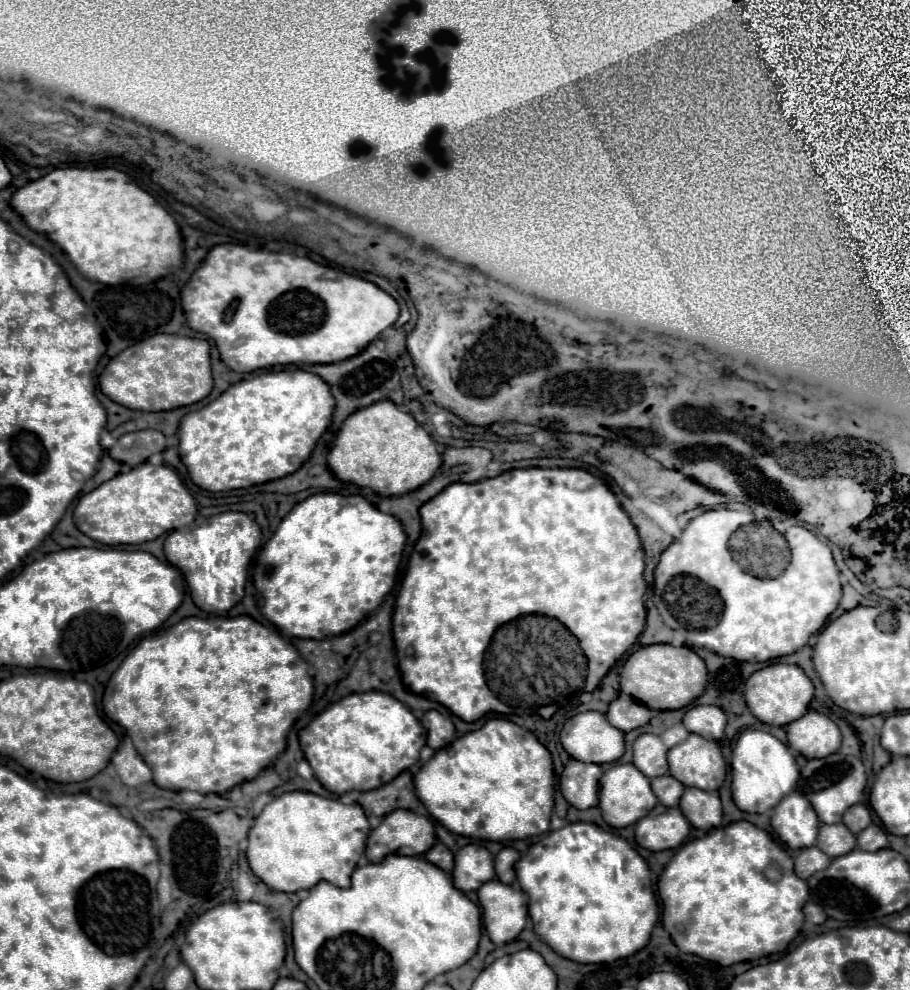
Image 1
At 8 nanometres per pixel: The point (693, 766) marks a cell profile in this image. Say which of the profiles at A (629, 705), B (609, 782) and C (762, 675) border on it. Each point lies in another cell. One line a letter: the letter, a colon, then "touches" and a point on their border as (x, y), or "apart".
A: apart
B: apart
C: apart

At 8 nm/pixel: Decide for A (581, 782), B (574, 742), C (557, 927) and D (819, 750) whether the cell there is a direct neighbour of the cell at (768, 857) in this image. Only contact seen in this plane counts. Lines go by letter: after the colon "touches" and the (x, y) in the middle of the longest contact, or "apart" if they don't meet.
A: apart
B: apart
C: touches (659, 905)
D: apart

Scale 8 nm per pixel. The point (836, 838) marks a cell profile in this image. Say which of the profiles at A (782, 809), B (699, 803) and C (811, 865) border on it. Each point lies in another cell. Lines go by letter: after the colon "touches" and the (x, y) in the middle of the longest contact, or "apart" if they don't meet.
A: touches (817, 834)
B: apart
C: touches (823, 851)

